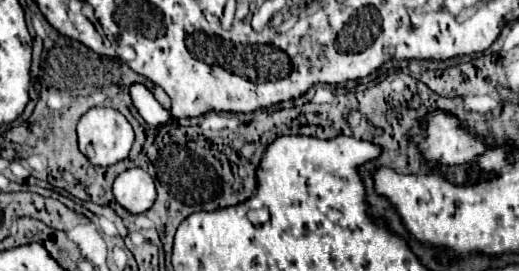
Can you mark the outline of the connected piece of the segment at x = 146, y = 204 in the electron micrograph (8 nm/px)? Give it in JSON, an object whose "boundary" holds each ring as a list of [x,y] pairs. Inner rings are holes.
{"boundary":[[[129,168],[121,172],[113,182],[113,194],[115,200],[131,214],[147,212],[157,198],[153,178],[143,168]]]}

